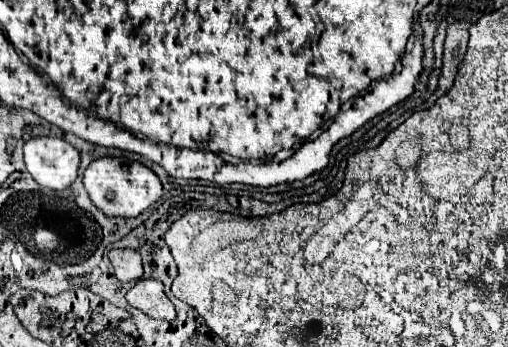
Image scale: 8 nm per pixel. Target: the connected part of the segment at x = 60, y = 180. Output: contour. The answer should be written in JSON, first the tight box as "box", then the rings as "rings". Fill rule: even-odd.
{"box":[25,137,79,191],"rings":[[[35,137],[25,145],[25,165],[41,187],[63,191],[77,179],[79,151],[65,139]]]}

